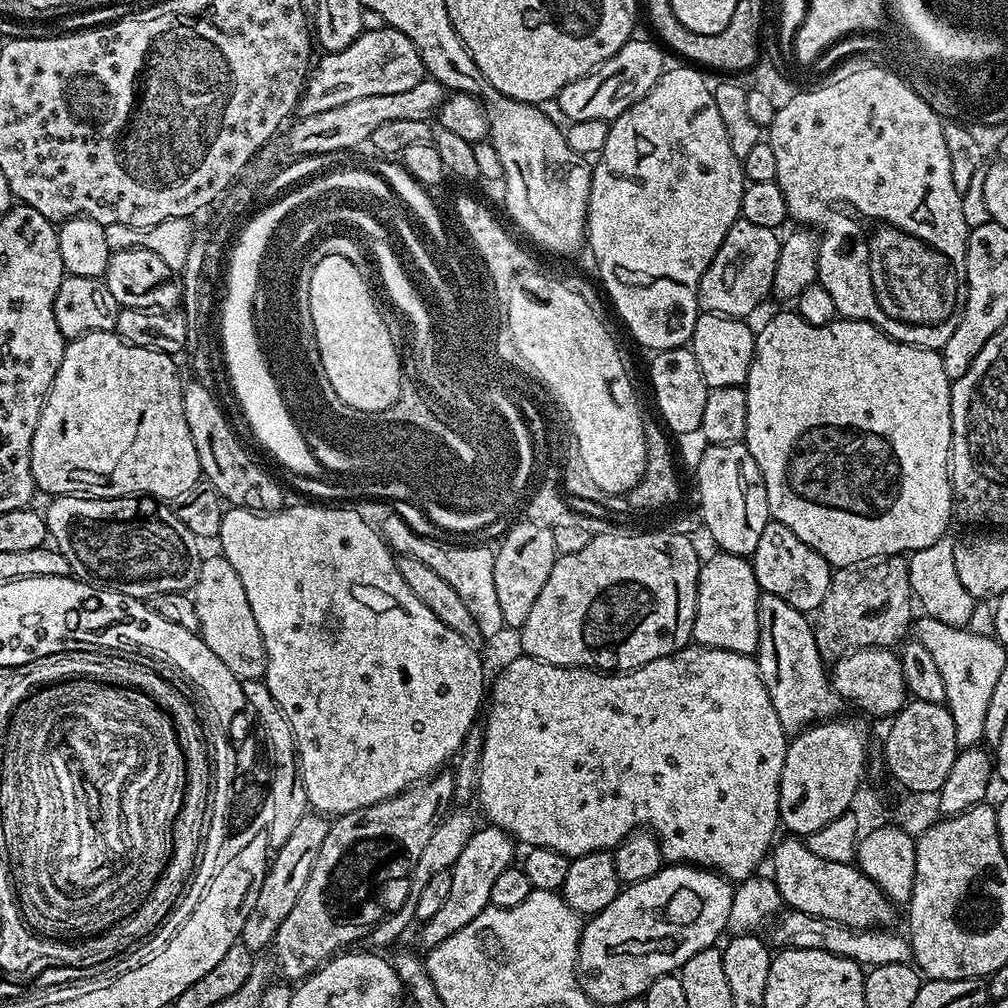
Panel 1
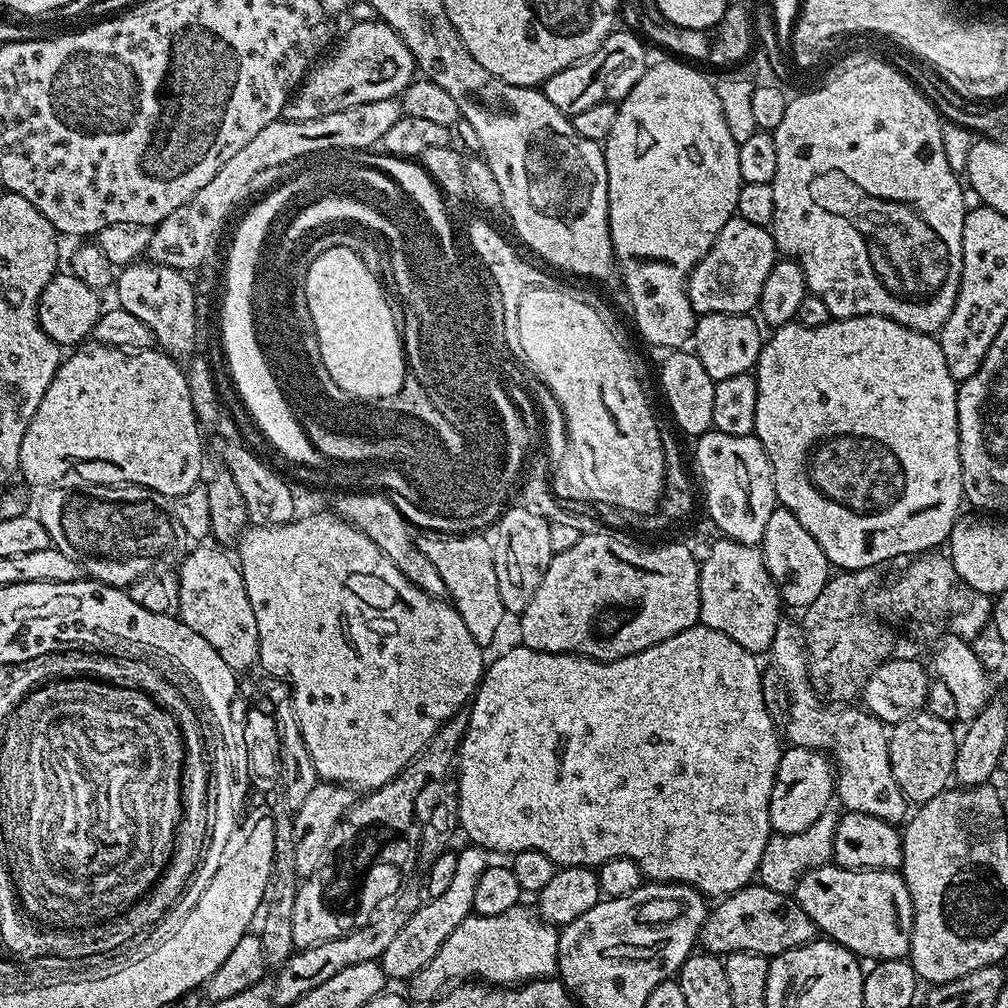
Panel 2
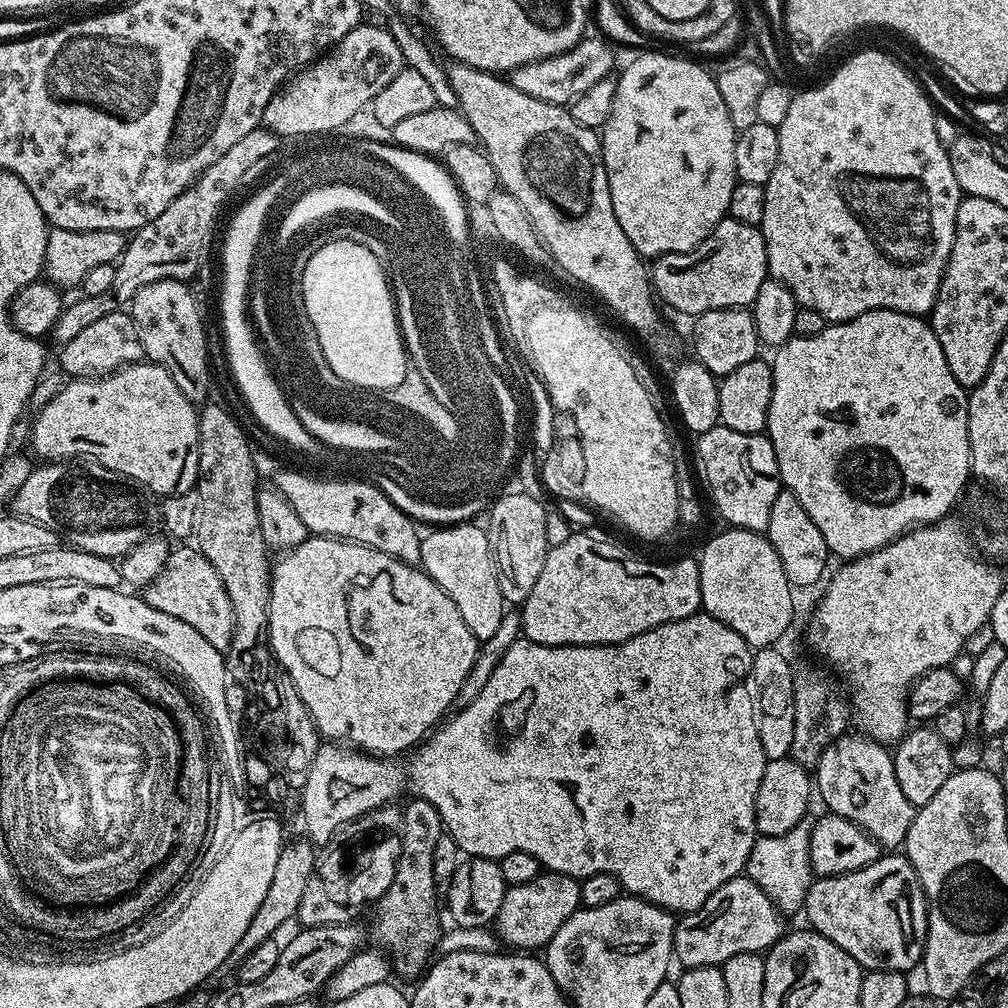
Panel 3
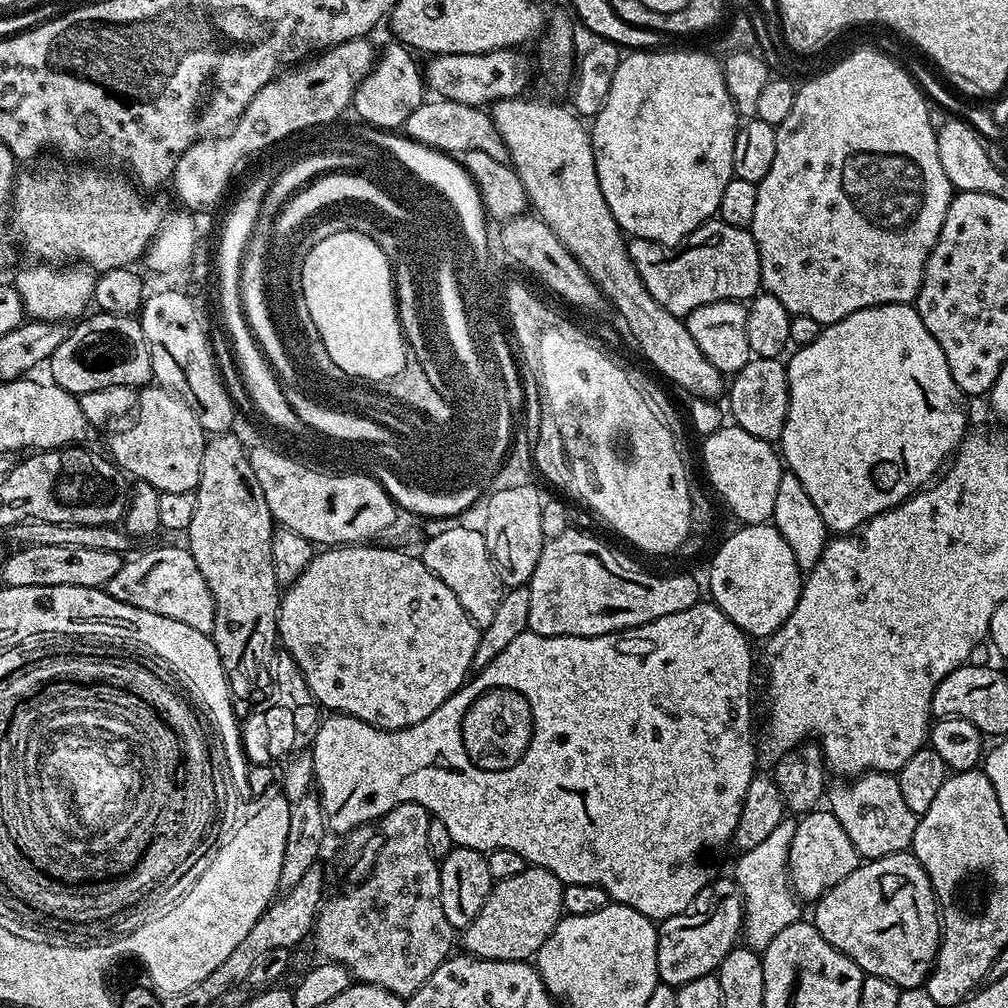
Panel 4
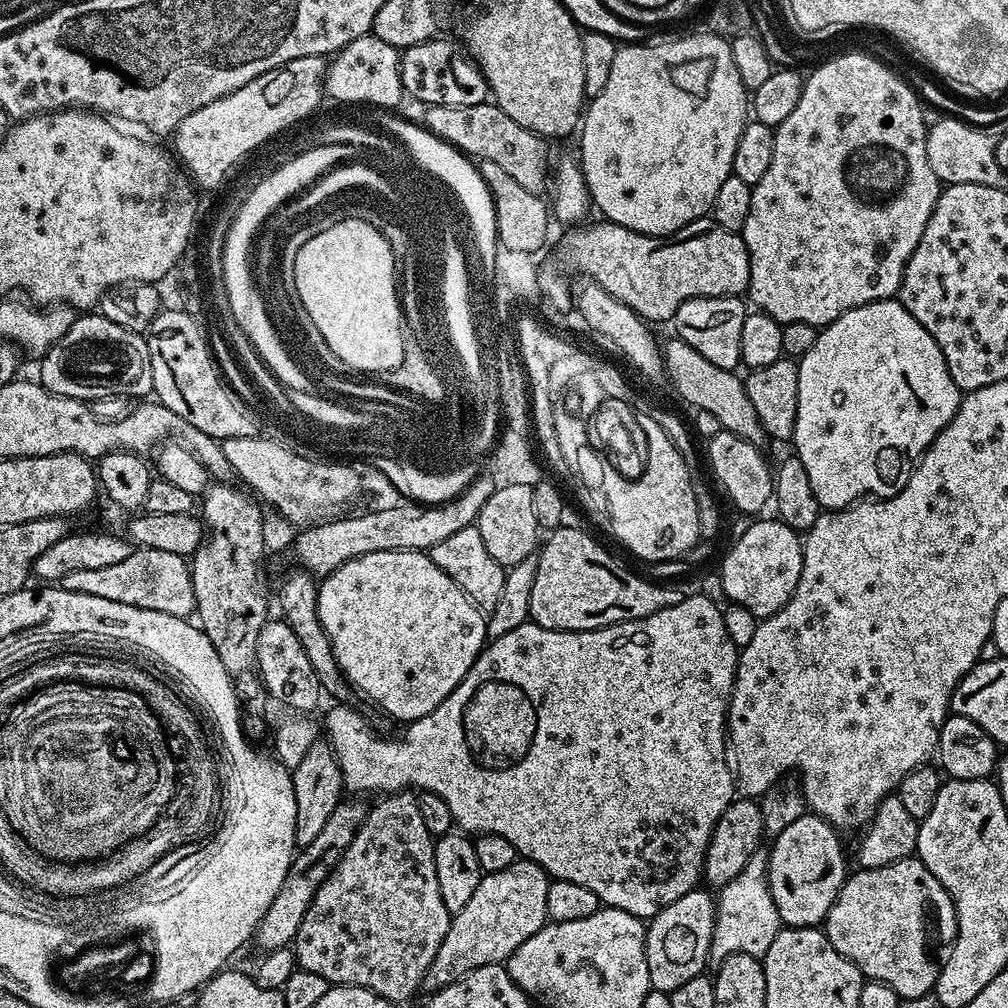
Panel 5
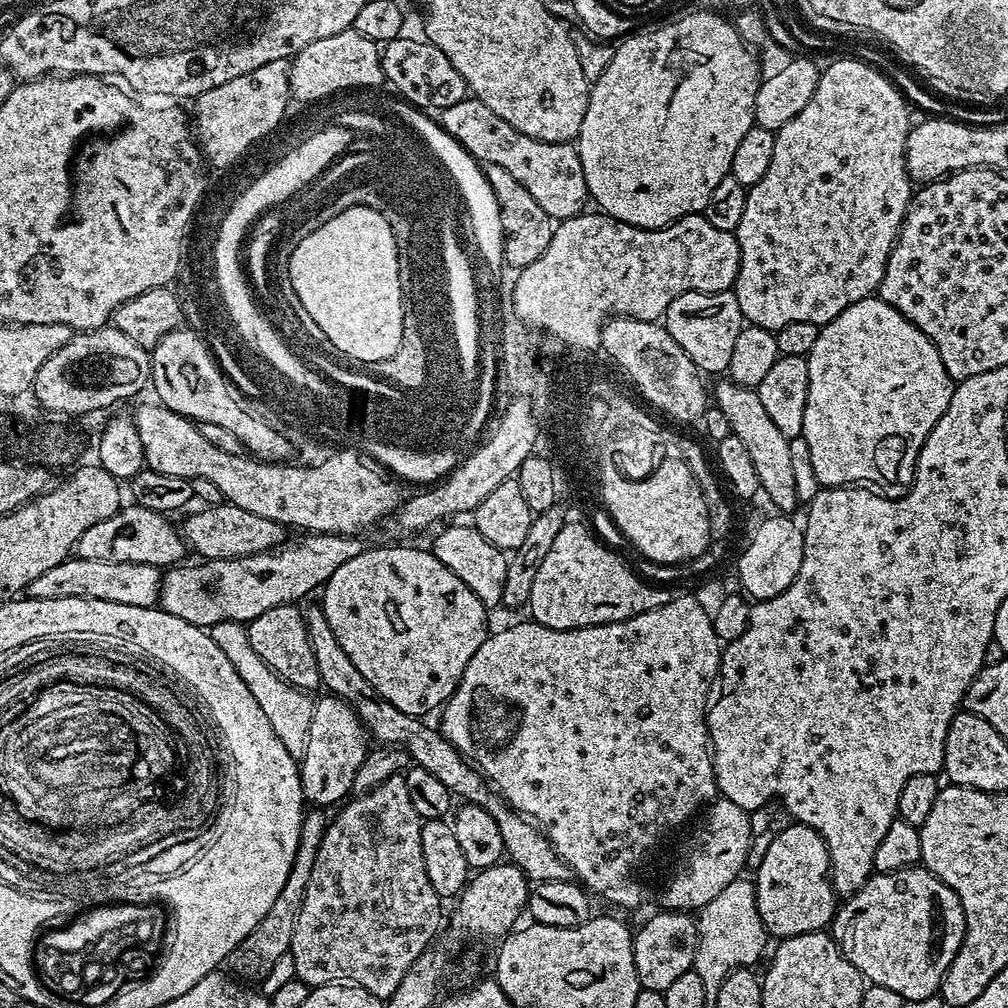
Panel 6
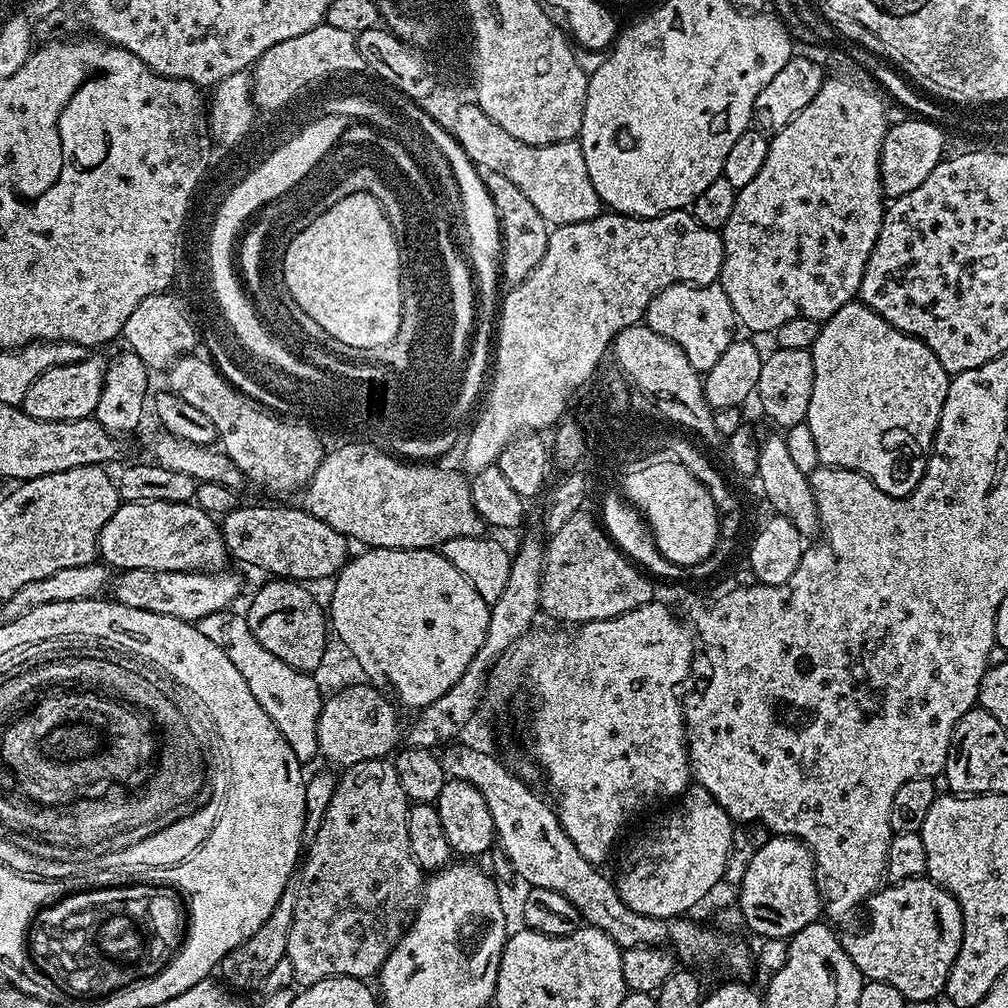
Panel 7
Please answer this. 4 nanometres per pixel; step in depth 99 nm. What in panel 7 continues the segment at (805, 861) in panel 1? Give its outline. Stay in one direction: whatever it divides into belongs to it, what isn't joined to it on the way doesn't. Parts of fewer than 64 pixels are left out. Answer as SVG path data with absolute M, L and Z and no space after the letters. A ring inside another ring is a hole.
M917 878L881 887L868 897L867 908L872 915L872 924L866 925L857 936L843 941L846 954L850 954L865 981L886 982L901 992L905 1000L936 1000L943 993L954 958L958 958L962 946L964 919L958 902L933 880Z

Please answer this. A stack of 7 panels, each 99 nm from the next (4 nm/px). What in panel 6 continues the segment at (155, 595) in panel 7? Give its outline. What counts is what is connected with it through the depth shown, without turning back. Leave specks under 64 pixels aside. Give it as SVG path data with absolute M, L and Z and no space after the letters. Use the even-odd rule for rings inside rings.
M329 532L301 535L301 540L293 544L285 543L277 546L270 552L259 552L253 556L243 556L233 560L209 560L196 562L193 568L185 566L172 566L163 573L160 586L159 607L174 614L174 618L182 618L182 622L190 622L194 626L211 630L218 622L223 620L239 620L247 622L258 618L258 614L266 614L274 606L283 604L296 604L300 602L307 592L323 589L328 579L338 570L338 566L350 562L350 558L358 558L366 547L360 536L335 536Z

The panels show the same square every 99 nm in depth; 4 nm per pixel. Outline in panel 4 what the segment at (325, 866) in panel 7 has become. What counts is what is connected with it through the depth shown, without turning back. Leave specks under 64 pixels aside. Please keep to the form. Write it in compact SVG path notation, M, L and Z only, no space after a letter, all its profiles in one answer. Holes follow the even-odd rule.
M417 804L394 806L394 810L387 812L378 824L382 839L371 861L372 873L348 886L352 888L345 892L337 896L329 895L316 915L314 941L325 961L341 964L348 969L353 981L373 984L401 998L413 996L430 978L430 974L434 974L434 970L438 970L438 966L442 966L442 962L454 952L454 929L450 922L446 922L446 914L442 911L440 865L430 854L432 819L430 813Z

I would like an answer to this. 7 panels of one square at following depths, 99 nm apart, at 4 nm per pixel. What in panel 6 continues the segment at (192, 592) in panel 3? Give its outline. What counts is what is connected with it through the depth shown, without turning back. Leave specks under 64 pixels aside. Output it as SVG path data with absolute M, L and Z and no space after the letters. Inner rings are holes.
M73 555L67 560L58 562L58 566L46 570L26 589L33 600L46 598L86 598L102 602L118 602L126 606L153 607L160 598L162 583L161 569L149 564L134 562L98 562L98 558L82 558Z

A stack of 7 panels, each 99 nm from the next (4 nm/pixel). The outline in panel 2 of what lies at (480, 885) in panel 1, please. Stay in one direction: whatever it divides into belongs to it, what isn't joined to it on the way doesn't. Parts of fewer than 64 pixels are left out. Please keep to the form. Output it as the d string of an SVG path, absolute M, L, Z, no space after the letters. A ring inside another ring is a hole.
M467 847L456 852L458 867L454 870L450 887L443 894L425 899L414 918L410 918L410 922L402 926L398 938L394 938L394 942L390 942L390 946L386 946L386 950L380 955L378 963L389 981L411 980L414 974L418 974L418 970L422 970L422 966L426 966L426 962L430 962L430 958L434 958L434 954L438 954L438 950L442 950L442 942L446 942L446 938L454 934L455 928L467 916L473 915L474 890L478 886L478 878L482 878L484 871L490 867L490 856L483 848Z

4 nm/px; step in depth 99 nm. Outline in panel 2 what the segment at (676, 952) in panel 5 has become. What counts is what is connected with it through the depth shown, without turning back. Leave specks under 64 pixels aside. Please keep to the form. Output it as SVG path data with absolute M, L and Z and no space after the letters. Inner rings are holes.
M753 882L741 892L735 892L723 897L717 908L713 907L700 931L699 947L703 951L713 954L727 954L729 952L756 952L759 956L769 958L782 954L786 950L794 950L803 944L809 944L811 940L817 939L818 929L816 923L802 910L800 903L786 892L775 892L764 884Z

